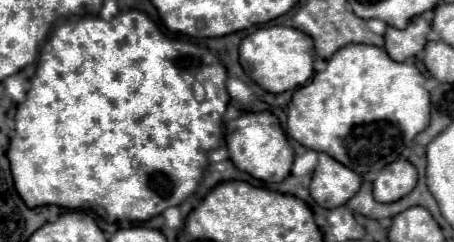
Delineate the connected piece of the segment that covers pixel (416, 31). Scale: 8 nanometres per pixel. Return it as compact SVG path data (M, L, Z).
M416 16L414 20L410 20L408 28L404 28L404 30L388 26L386 34L384 34L384 50L396 62L414 58L418 52L424 50L426 42L428 42L426 40L428 30L430 30L430 24L422 16Z

